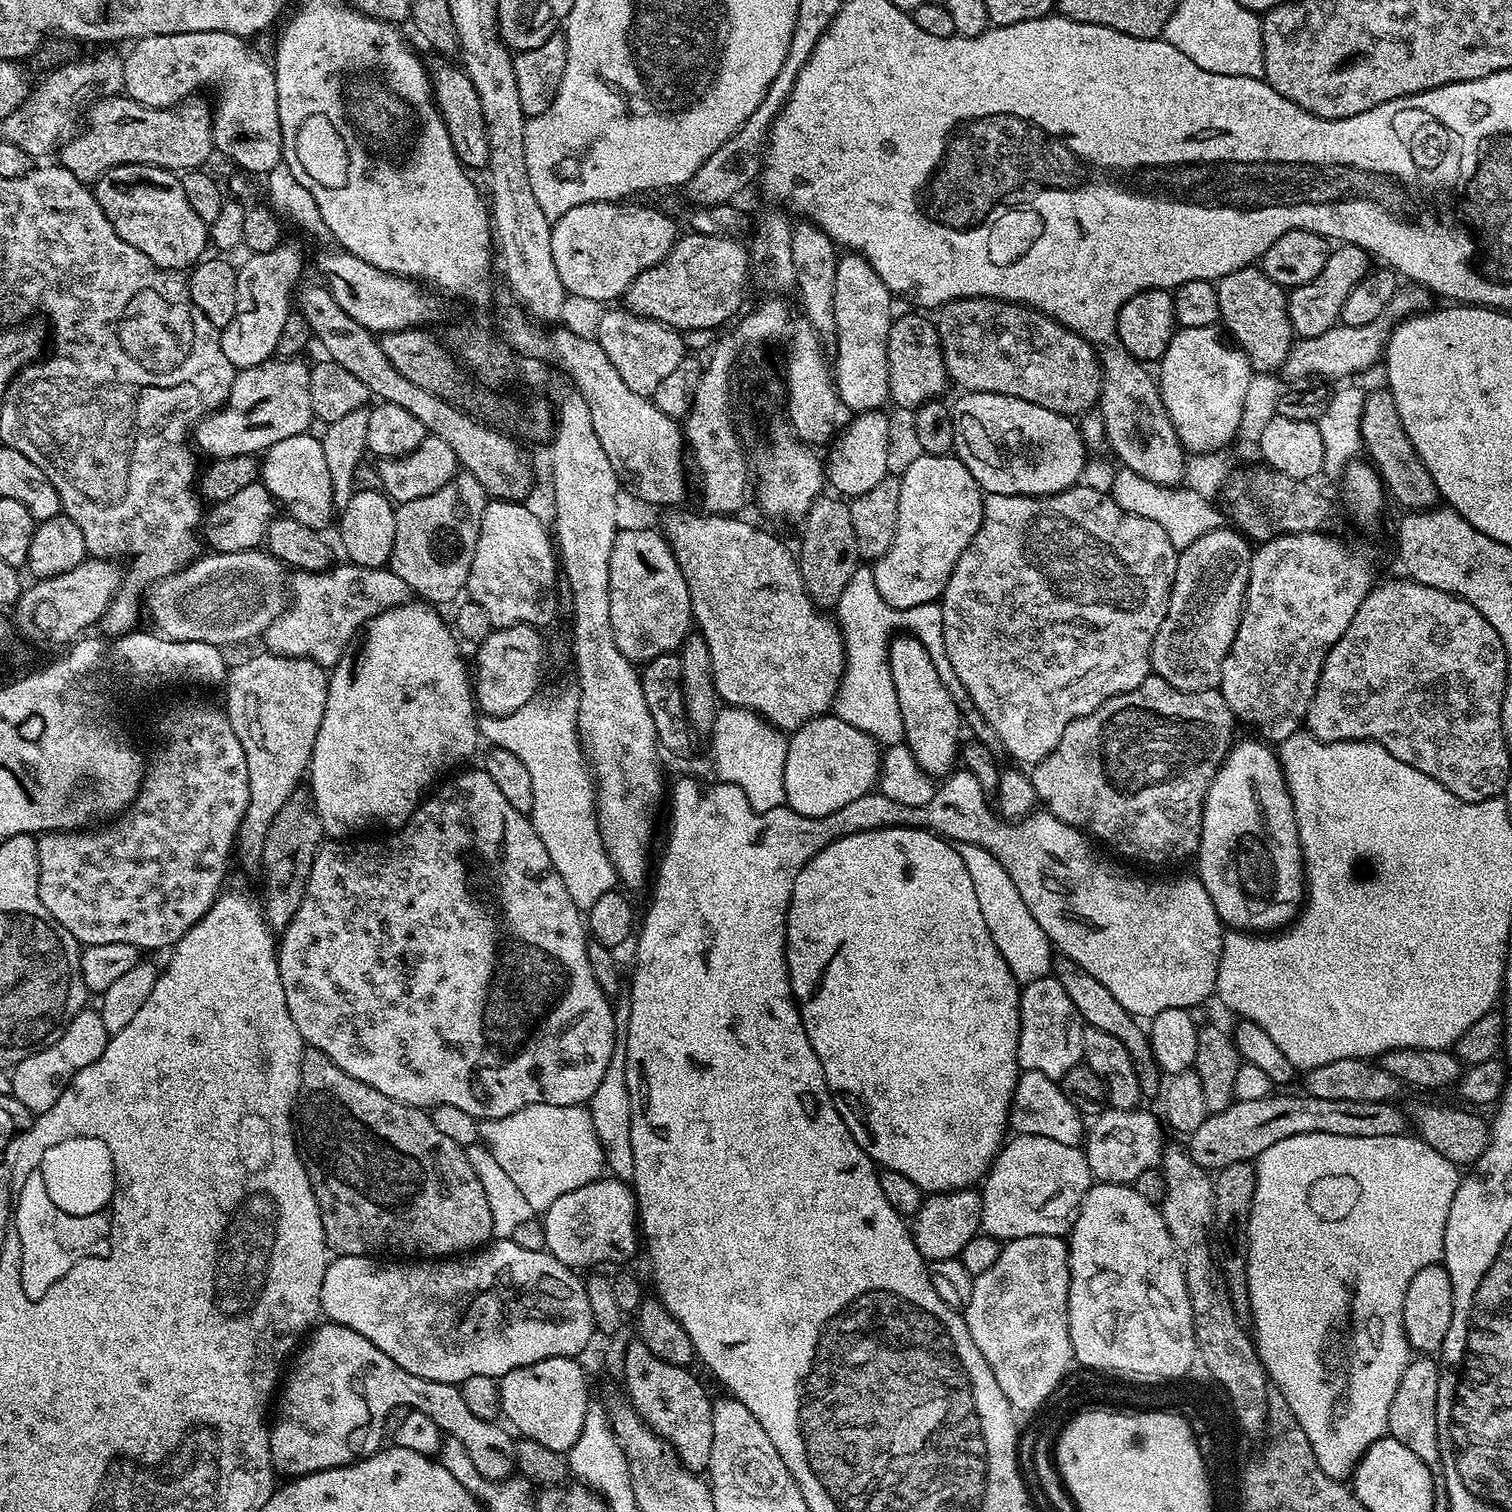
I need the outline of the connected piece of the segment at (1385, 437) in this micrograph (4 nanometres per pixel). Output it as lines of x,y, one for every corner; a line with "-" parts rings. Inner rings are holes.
1380,386
1377,392
1369,391
1362,408
1361,442
1363,451
1368,456
1373,468
1380,473
1380,481
1384,483
1387,495
1392,496
1404,507
1404,510
1423,512
1437,507
1438,493
1434,486
1434,478
1430,478
1430,470
1418,458
1410,438
1406,438
1406,430
1402,430
1402,422
1398,418
1398,410
1394,406
1394,398
1387,387

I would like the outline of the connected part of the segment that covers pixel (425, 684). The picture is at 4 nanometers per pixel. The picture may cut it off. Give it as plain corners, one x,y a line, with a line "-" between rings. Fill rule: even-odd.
409,602
398,604
395,608
388,608
382,614
373,616
363,629
364,641
361,642
356,657
345,654
336,663
336,667
331,669
328,677
326,714
322,718
322,726
318,730
318,738
314,742
310,761
310,780
312,776
310,791
316,803
316,812
320,816
324,831
329,837
348,838
351,837
348,836
351,832
360,832
356,834
367,833
364,832
367,828
395,830
402,827
412,817
412,813
420,807
421,797
441,779
439,776
447,768
462,763
476,748
476,740
478,741
478,705
474,699
474,684
470,679
470,668
469,665
468,668
464,665
464,656
460,653
461,641
457,639
449,625
448,628
444,625
443,618
435,611
439,612
427,603

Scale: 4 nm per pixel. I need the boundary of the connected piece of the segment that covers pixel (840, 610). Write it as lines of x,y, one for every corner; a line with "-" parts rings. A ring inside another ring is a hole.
858,566
850,582
846,582
846,590
842,590
838,598
834,619
839,624
844,639
844,673
836,691
834,714
842,718
842,722
854,726
854,730
870,734
881,746
901,743
904,739
904,727
902,710
898,710
894,678
890,674
890,637
897,630
907,630
911,635
921,638
943,637
944,627
939,603
891,608
882,598
882,594
878,594
878,586
874,586
871,567

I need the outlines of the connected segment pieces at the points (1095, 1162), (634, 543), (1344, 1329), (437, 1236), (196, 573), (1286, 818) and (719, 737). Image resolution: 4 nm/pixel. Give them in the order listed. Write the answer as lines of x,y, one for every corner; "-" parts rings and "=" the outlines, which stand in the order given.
1109,1107
1093,1119
1086,1134
1084,1151
1095,1181
1129,1185
1135,1183
1134,1180
1152,1166
1159,1165
1165,1143
1162,1132
1164,1128
1157,1115
1155,1117
1152,1113
1143,1110
=
648,528
617,531
610,550
610,630
614,630
614,646
622,650
627,660
647,662
667,652
675,653
693,628
688,580
682,574
668,541
659,531
651,532
=
1298,1134
1294,1138
1282,1138
1282,1142
1274,1142
1274,1146
1270,1146
1270,1150
1266,1150
1261,1156
1256,1157
1254,1167
1256,1169
1256,1193
1248,1223
1248,1293
1252,1307
1251,1327
1256,1328
1254,1343
1260,1355
1261,1364
1272,1369
1272,1376
1277,1384
1278,1392
1282,1394
1282,1398
1286,1398
1288,1408
1294,1414
1294,1418
1298,1418
1298,1426
1302,1426
1302,1430
1306,1430
1306,1438
1310,1438
1310,1446
1314,1450
1314,1458
1318,1458
1318,1466
1330,1478
1343,1481
1345,1478
1351,1477
1352,1470
1359,1464
1364,1456
1364,1451
1376,1440
1388,1435
1390,1402
1394,1402
1394,1390
1398,1390
1398,1382
1402,1382
1402,1370
1406,1370
1410,1359
1408,1339
1402,1322
1402,1306
1406,1302
1406,1290
1410,1290
1410,1282
1414,1279
1414,1274
1418,1274
1418,1270
1426,1270
1426,1266
1441,1263
1444,1254
1446,1218
1450,1214
1450,1202
1458,1190
1462,1172
1457,1165
1451,1164
1445,1156
1438,1154
1438,1150
1434,1150
1425,1140
1412,1134
1387,1136
1386,1138
1346,1138
1338,1134
=
305,1047
302,1066
300,1067
300,1094
296,1097
294,1116
298,1124
298,1151
300,1159
304,1161
304,1169
308,1172
310,1186
314,1190
314,1198
318,1202
318,1210
322,1218
322,1230
333,1253
342,1256
374,1256
392,1254
397,1248
399,1255
404,1258
452,1258
457,1254
468,1254
479,1250
493,1239
492,1215
490,1202
486,1198
486,1190
482,1190
482,1182
478,1182
478,1174
474,1174
474,1166
470,1166
470,1158
465,1145
454,1142
454,1138
446,1138
434,1126
431,1115
423,1108
416,1108
413,1104
403,1104
386,1094
382,1090
374,1090
366,1082
358,1082
346,1070
342,1070
322,1050
=
266,550
207,555
201,555
179,572
162,577
147,589
146,612
147,615
148,612
152,615
152,620
156,623
155,631
168,640
206,642
221,650
227,649
227,644
244,644
255,636
256,639
263,637
264,632
290,603
290,584
286,579
285,565
=
1240,738
1233,743
1204,795
1198,878
1206,886
1206,894
1210,894
1221,924
1232,930
1271,934
1291,924
1306,899
1304,855
1280,757
1268,749
1271,747
1263,739
1255,739
=
724,706
717,711
710,733
712,760
725,784
736,784
755,812
781,807
784,798
784,767
788,742
783,731
777,730
748,708

